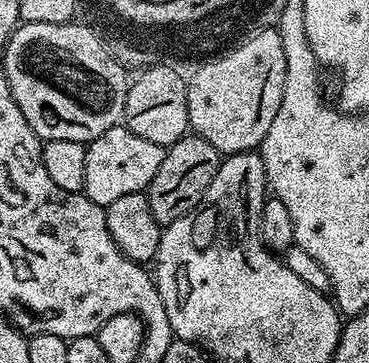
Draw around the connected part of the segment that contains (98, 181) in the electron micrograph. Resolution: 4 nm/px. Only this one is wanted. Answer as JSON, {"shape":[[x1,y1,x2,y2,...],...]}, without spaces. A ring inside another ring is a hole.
{"shape":[[118,126,90,140,85,153,87,178,84,194,91,198,91,202,107,206,115,202,115,198,123,198,123,194,145,192,163,162,165,148,155,142,147,142,147,138,139,138,139,134,129,128]]}

